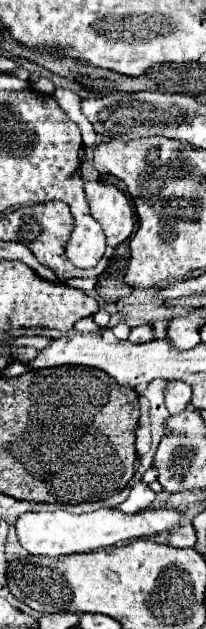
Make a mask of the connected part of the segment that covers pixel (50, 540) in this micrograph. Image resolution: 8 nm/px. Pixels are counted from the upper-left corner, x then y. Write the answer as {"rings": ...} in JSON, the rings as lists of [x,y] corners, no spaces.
{"rings":[[[102,506],[94,512],[86,514],[70,514],[66,510],[54,512],[26,512],[16,522],[16,534],[20,544],[38,556],[60,556],[60,554],[74,554],[74,552],[94,552],[98,548],[122,544],[126,540],[150,538],[162,532],[174,530],[184,514],[172,508],[146,508],[142,512],[124,514],[118,508]]]}

